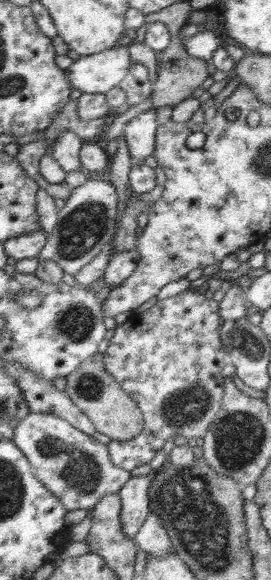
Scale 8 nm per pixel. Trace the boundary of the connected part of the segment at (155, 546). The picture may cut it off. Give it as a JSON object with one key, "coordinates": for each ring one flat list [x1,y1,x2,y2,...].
{"coordinates":[[155,512,147,515,145,522,141,525,137,535,135,535,135,542,141,550,146,553,153,553,157,557,163,557,171,549,171,541,169,540,167,529,163,527,163,523,155,515]]}

